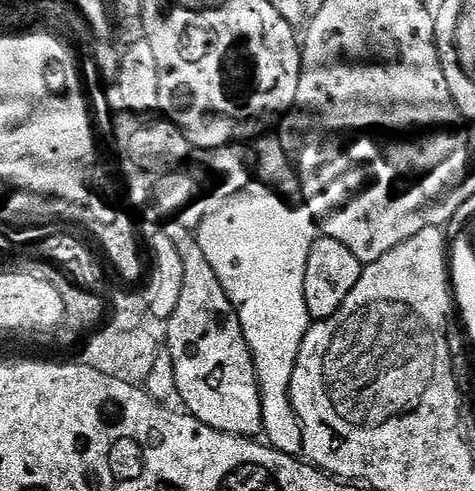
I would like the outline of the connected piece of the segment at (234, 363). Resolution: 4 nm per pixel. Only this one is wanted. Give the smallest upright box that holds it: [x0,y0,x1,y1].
[160,219,263,438]

